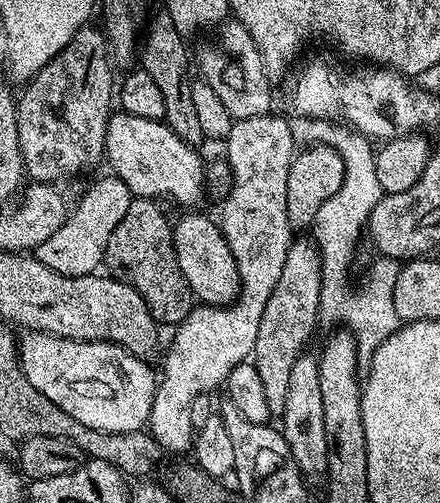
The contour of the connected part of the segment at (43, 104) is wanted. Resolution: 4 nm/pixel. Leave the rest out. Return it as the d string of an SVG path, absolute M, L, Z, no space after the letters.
M82 29L76 37L32 79L24 84L25 92L17 105L17 132L21 160L25 175L38 183L56 184L64 175L77 175L97 162L102 162L105 153L105 138L109 128L111 108L115 103L115 79L109 68L110 56L107 54L107 40L100 30Z

